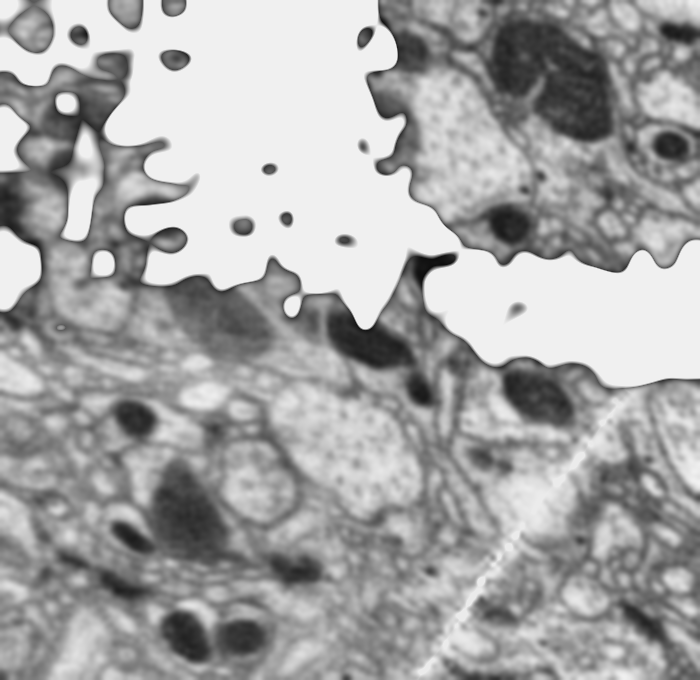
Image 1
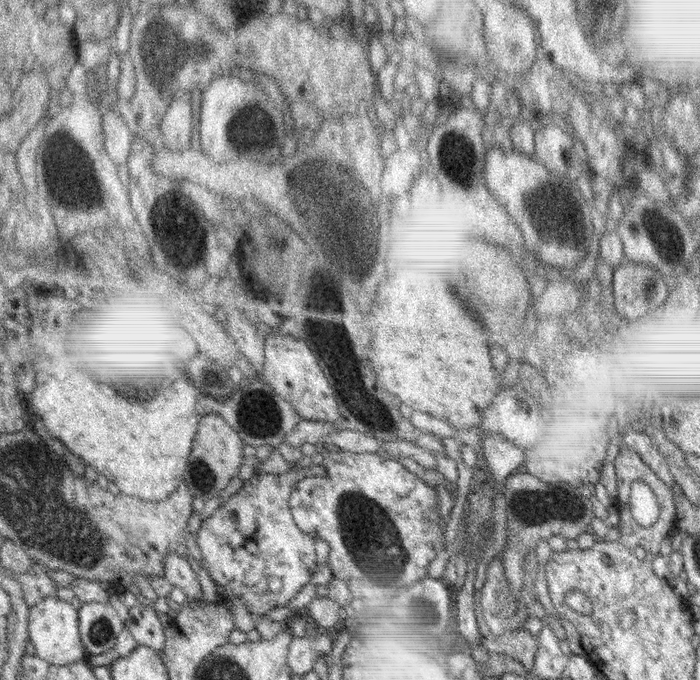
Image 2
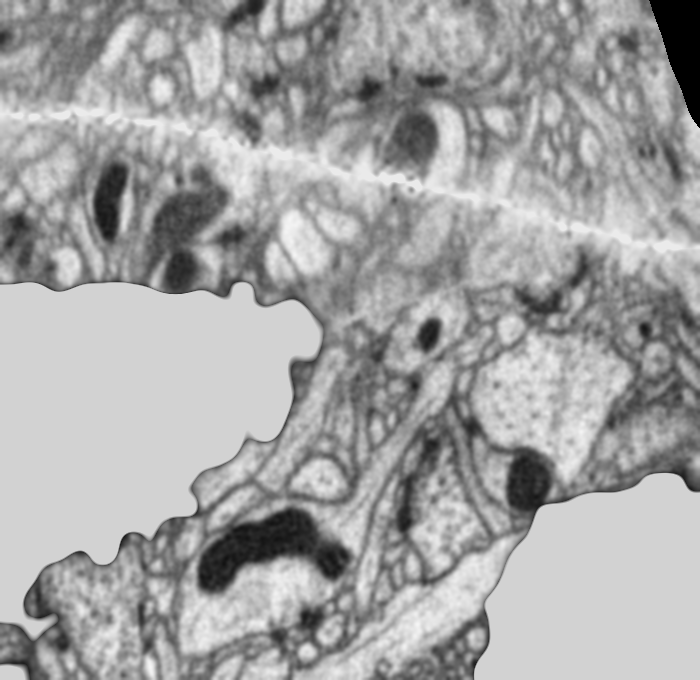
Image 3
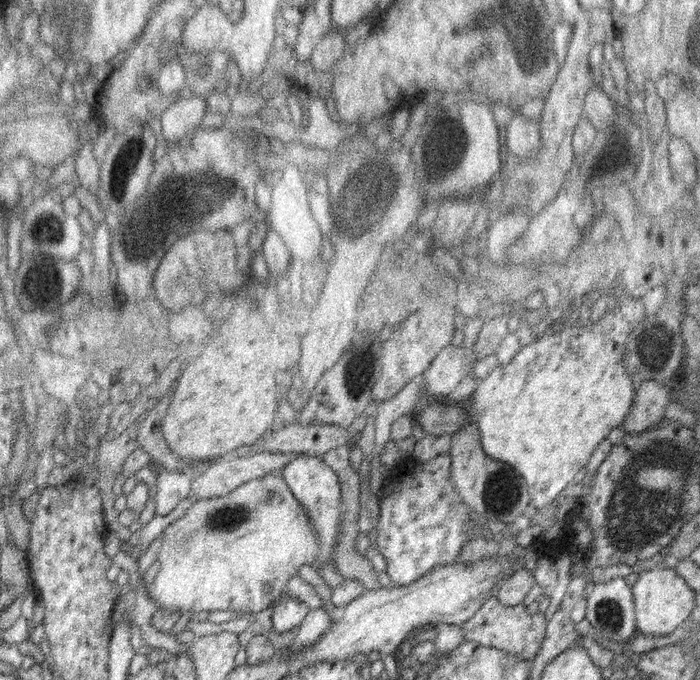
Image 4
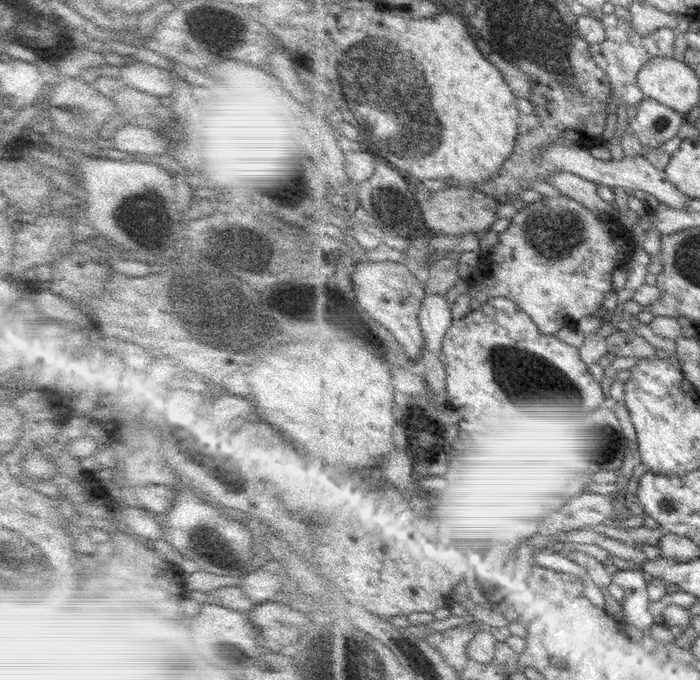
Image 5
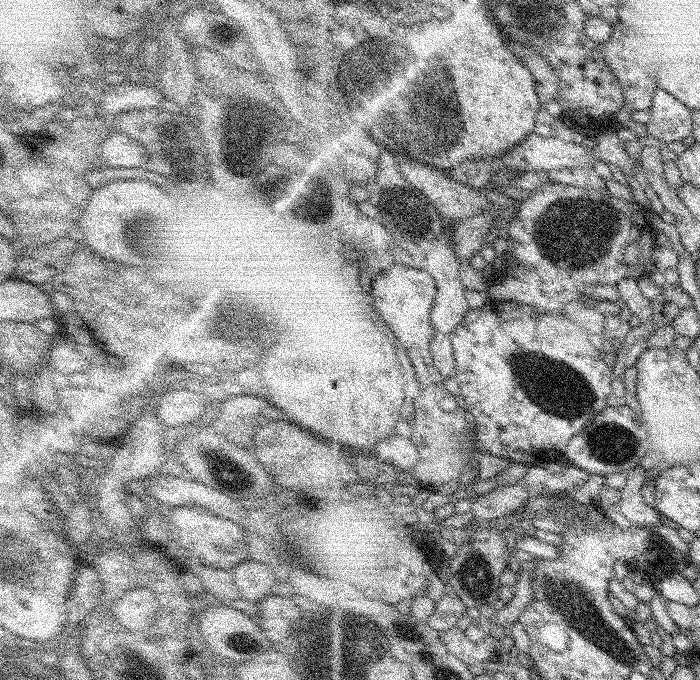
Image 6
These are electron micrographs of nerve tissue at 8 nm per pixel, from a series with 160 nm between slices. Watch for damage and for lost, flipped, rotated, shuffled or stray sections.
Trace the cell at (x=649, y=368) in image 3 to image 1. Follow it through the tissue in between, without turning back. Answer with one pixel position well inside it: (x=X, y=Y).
(x=471, y=60)

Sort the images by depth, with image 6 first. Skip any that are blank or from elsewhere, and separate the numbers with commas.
6, 5, 2, 1, 4, 3

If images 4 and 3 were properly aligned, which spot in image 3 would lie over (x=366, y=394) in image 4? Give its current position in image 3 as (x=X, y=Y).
(x=380, y=393)

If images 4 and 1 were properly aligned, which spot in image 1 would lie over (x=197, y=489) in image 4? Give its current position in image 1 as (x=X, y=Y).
(x=461, y=528)

